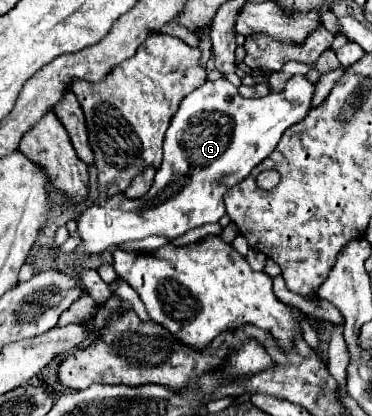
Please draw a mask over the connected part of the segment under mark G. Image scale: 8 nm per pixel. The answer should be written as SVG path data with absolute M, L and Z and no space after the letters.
M295 74L287 80L285 88L281 92L271 92L265 98L259 100L245 100L239 96L237 88L221 80L207 80L201 88L185 96L181 102L177 114L171 120L171 126L165 134L163 142L163 162L157 170L155 182L151 190L137 200L125 200L123 194L117 194L109 198L105 206L89 206L77 220L79 234L81 234L81 246L75 250L77 254L101 254L107 248L127 242L127 240L141 240L147 236L165 236L169 240L183 236L187 230L203 226L207 222L219 222L219 218L225 214L223 194L237 182L249 176L249 172L265 160L281 140L283 132L301 122L307 112L311 110L311 100L315 94L315 84L305 74Z

